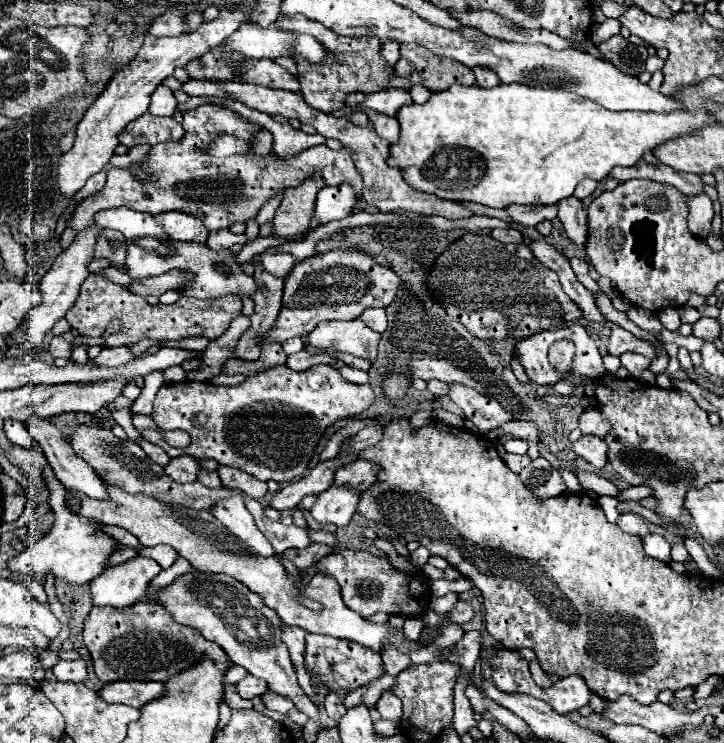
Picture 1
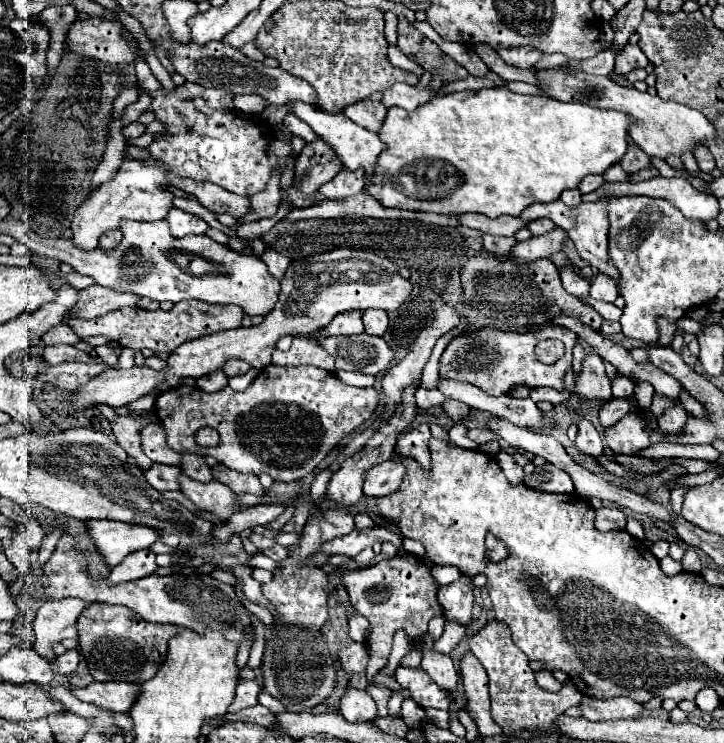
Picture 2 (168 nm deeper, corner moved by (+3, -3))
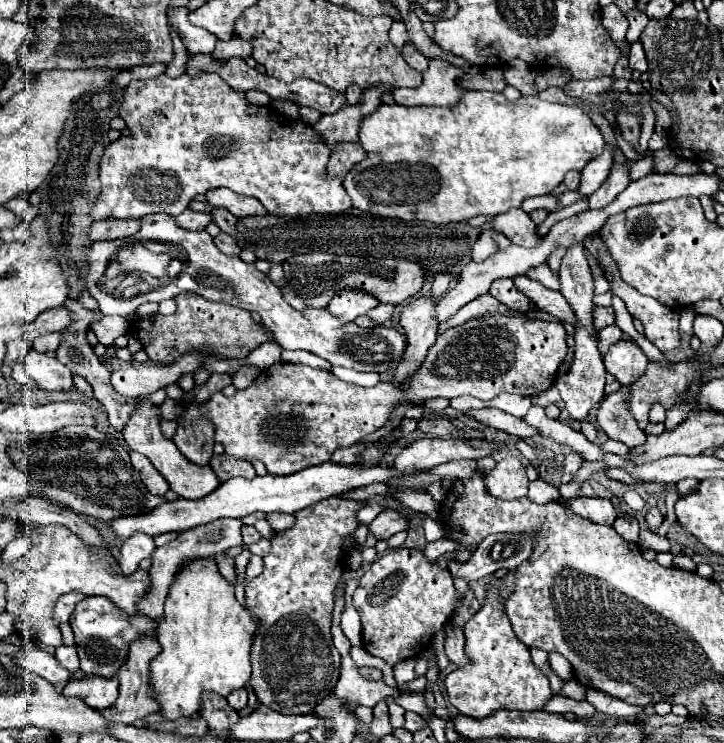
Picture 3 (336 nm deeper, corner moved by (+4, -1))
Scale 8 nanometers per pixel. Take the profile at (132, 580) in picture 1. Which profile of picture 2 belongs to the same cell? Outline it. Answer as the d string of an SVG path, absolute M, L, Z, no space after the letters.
M141 549L125 557L125 561L121 561L117 567L113 567L107 579L109 579L109 585L117 585L117 583L135 581L147 575L153 575L155 571L157 571L155 555L149 549Z

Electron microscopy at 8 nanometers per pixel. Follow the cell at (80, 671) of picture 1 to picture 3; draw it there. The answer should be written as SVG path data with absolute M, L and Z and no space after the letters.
M66 645L56 647L56 659L58 659L70 673L76 673L76 671L80 669L80 667L78 667L76 647L66 647Z

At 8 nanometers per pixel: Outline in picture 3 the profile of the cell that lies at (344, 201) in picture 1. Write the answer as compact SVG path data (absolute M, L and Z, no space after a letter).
M344 143L344 147L336 147L336 151L330 153L330 161L328 161L328 173L332 177L340 177L344 179L346 173L360 163L366 157L366 151L360 143Z

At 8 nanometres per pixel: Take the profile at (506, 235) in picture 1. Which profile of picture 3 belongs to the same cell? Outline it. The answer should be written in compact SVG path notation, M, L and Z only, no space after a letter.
M484 229L478 237L478 241L472 247L472 261L484 261L496 251L504 251L510 245L510 239L506 235L500 235L496 229Z

